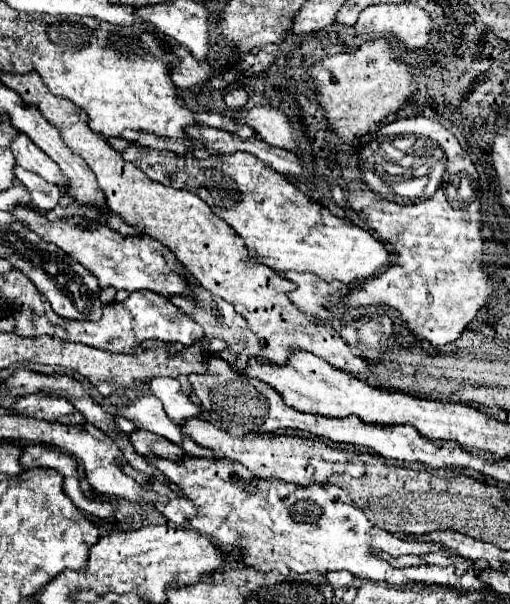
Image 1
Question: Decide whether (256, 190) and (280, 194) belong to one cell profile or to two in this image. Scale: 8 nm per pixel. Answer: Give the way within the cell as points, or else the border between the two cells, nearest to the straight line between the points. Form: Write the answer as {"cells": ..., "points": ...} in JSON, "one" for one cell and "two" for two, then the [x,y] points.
{"cells":"one","points":[[268,190]]}

